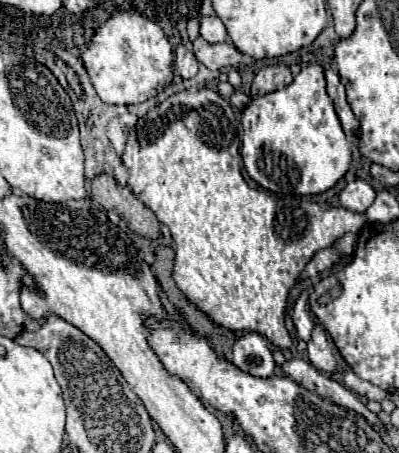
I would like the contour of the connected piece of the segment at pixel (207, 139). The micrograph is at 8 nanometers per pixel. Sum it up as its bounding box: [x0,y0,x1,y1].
[122,87,368,349]

